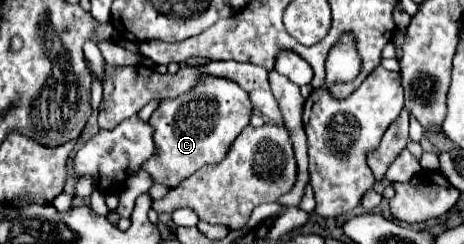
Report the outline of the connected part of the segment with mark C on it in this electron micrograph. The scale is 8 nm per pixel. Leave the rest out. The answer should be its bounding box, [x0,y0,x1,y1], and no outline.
[143,74,253,188]

